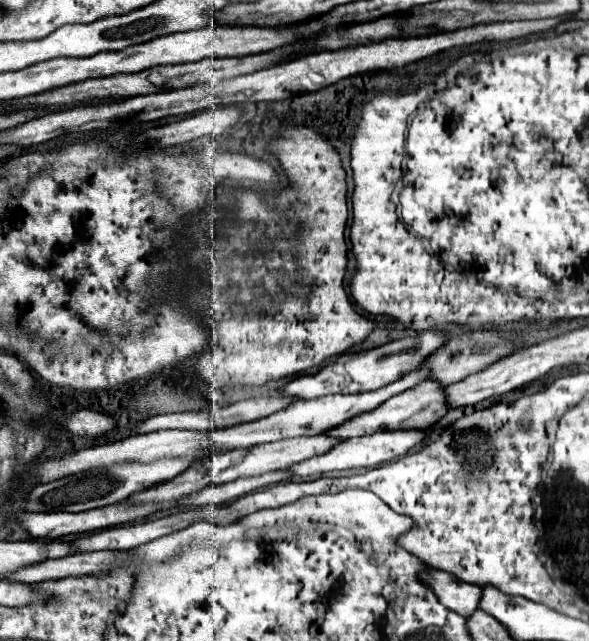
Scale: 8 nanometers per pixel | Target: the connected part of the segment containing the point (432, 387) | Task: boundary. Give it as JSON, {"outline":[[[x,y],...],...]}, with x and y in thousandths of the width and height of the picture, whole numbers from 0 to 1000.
{"outline":[[[716,596],[699,608],[689,608],[686,615],[672,615],[672,621],[662,621],[652,627],[652,633],[642,633],[642,640],[628,640],[625,646],[608,646],[604,652],[594,652],[591,658],[581,658],[577,665],[567,665],[564,671],[553,671],[553,680],[570,680],[574,686],[625,680],[645,671],[689,671],[689,668],[723,668],[730,661],[740,661],[754,646],[761,643],[754,630],[754,602],[740,596]]]}

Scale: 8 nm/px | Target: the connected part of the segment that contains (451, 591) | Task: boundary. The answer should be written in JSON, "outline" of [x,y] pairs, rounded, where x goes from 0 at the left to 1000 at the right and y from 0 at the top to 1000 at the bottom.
{"outline":[[[733,889],[733,892],[720,895],[716,905],[720,905],[720,911],[727,911],[737,920],[744,936],[757,949],[764,949],[791,964],[812,952],[812,942],[818,933],[815,914],[788,911],[778,902],[767,902],[767,895],[750,892],[750,889]]]}

